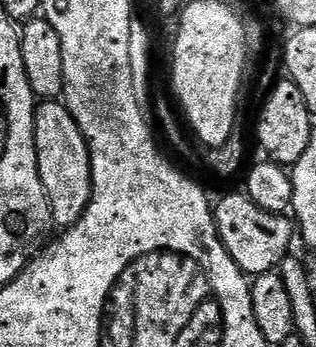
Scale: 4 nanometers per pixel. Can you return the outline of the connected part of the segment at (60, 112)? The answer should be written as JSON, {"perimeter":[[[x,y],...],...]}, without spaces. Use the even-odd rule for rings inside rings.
{"perimeter":[[[42,100],[35,107],[34,137],[40,182],[44,182],[52,218],[59,229],[68,229],[84,214],[92,194],[90,151],[86,139],[76,118],[72,118],[65,103],[58,100]]]}

